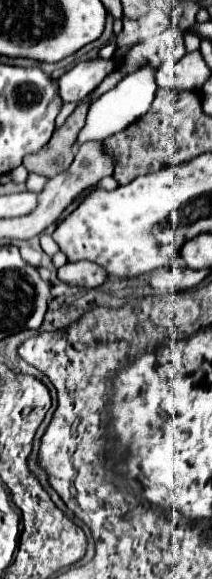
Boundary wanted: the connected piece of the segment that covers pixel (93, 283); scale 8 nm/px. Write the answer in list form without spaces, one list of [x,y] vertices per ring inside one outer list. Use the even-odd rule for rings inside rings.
[[[77,261],[67,263],[59,269],[59,279],[69,285],[81,285],[81,287],[101,287],[109,277],[103,267],[91,263],[91,261]]]

